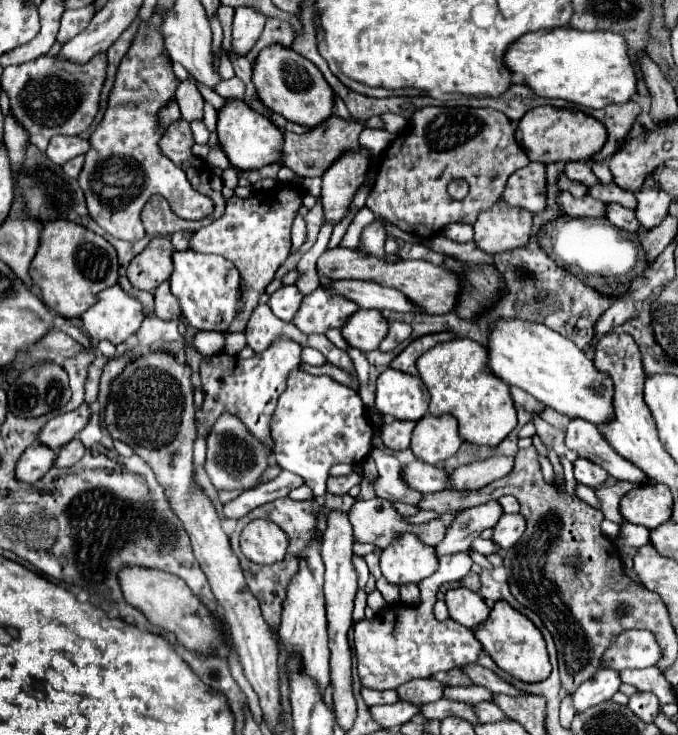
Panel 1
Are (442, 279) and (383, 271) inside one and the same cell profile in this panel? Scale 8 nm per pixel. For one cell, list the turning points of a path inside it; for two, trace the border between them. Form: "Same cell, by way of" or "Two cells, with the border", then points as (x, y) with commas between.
Same cell, by way of (417, 276)

